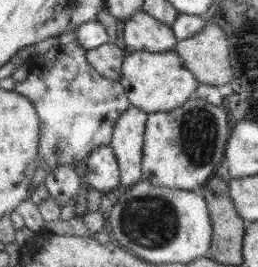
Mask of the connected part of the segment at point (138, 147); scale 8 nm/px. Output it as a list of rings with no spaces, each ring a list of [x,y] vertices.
[[[130,105],[116,121],[109,144],[119,166],[119,186],[126,188],[141,180],[143,134],[147,113]]]

